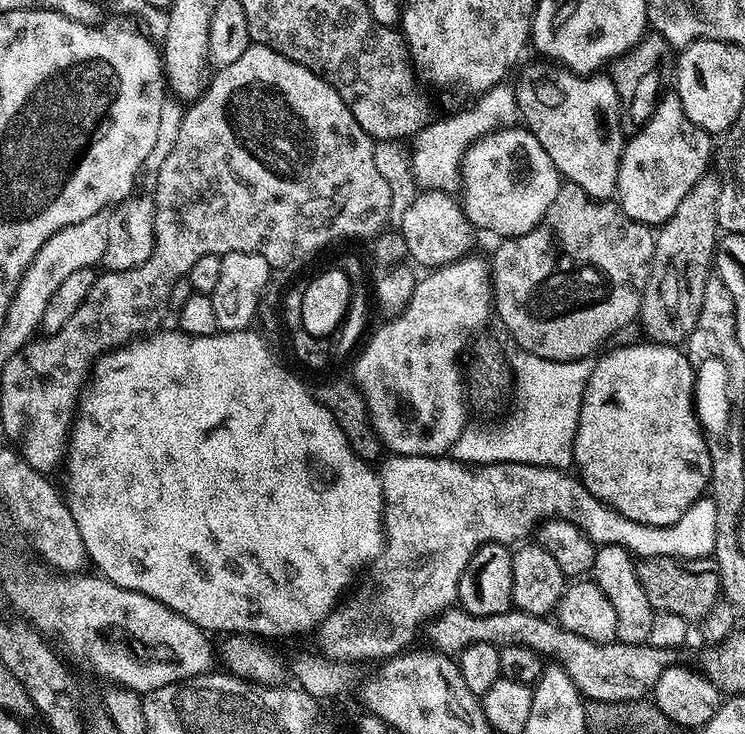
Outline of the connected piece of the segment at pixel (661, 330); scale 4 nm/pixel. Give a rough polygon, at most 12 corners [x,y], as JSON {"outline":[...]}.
{"outline":[[719,175],[655,233],[638,317],[649,341],[697,331],[714,268]]}

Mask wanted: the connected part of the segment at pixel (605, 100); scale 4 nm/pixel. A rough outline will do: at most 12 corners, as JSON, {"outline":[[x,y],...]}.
{"outline":[[552,62],[514,84],[565,181],[615,197],[626,131],[611,75]]}

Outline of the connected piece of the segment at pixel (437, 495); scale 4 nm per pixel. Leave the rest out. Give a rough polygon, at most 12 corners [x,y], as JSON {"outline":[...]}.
{"outline":[[379,461],[383,547],[315,629],[383,662],[457,603],[482,545],[545,520],[636,558],[714,553],[696,500],[666,526],[537,464]]}

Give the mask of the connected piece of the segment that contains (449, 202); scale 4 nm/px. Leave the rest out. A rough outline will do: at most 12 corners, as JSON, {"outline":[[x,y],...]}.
{"outline":[[420,190],[398,231],[424,270],[473,251],[453,193]]}

